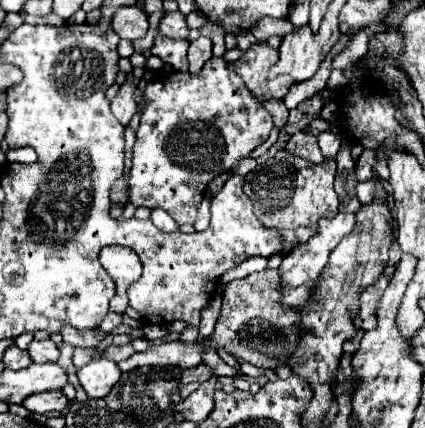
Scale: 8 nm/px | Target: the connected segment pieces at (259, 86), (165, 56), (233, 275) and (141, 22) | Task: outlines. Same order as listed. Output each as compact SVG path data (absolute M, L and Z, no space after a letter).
M264 41L250 45L238 61L232 63L232 69L242 77L246 87L256 99L282 99L292 87L290 75L280 75L276 79L268 77L268 69L278 61L278 49L270 47Z
M158 35L154 39L154 47L150 49L152 55L160 57L164 63L172 65L176 71L188 73L186 67L186 39L170 39L170 37L162 37Z
M261 256L250 257L237 267L226 271L220 277L220 282L227 284L234 279L241 279L254 272L259 272L267 267L267 259Z
M122 5L114 13L112 19L112 29L122 37L122 39L140 39L148 31L148 17L142 9L136 5Z

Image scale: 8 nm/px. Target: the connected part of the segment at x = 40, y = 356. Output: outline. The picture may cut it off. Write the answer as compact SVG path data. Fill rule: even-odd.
M34 339L28 347L28 353L30 353L34 363L50 363L50 361L56 361L58 355L60 355L58 347L50 339L46 339L46 341L36 341Z

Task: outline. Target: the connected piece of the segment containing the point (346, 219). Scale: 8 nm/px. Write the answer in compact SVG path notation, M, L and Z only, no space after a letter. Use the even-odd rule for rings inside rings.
M336 213L336 217L332 217L332 219L320 219L318 233L312 235L306 243L302 243L302 247L292 249L292 253L284 257L284 261L280 265L280 277L282 277L282 287L284 287L284 305L296 307L296 305L304 305L310 299L310 295L316 289L316 279L320 277L320 273L324 271L324 267L328 263L330 251L344 237L348 237L354 231L354 227L356 227L354 213Z

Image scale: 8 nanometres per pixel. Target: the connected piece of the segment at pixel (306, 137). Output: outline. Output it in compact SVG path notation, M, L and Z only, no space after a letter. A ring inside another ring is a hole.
M306 131L294 133L286 145L286 151L292 155L298 155L298 157L304 157L308 161L314 161L314 163L322 161L322 153L320 153L320 147L316 143L316 137L312 133L306 133Z

